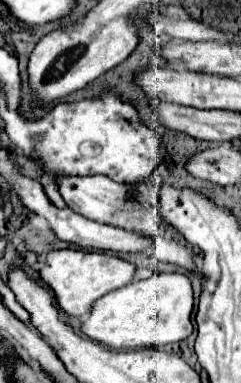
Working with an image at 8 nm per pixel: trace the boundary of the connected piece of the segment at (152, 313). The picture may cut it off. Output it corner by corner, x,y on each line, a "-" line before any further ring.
156,272
148,280
132,282
108,292
96,302
90,318
82,322
82,334
116,350
134,350
182,342
192,334
192,284
182,272

